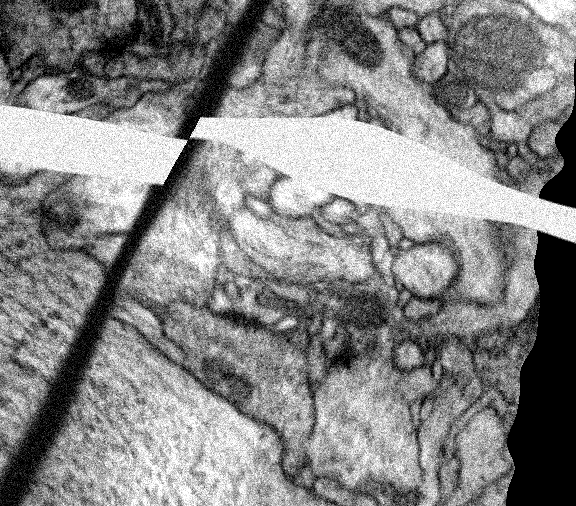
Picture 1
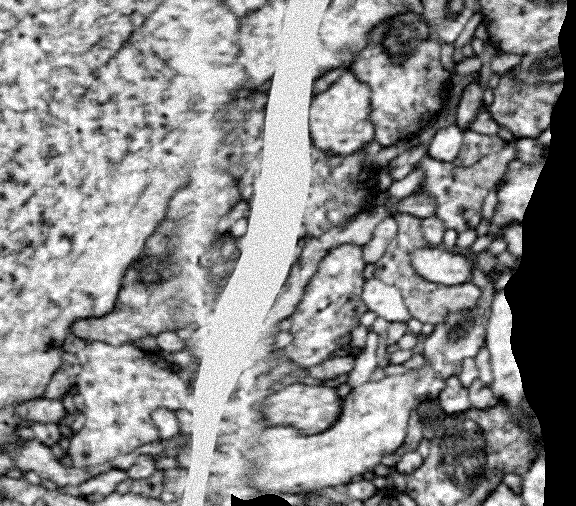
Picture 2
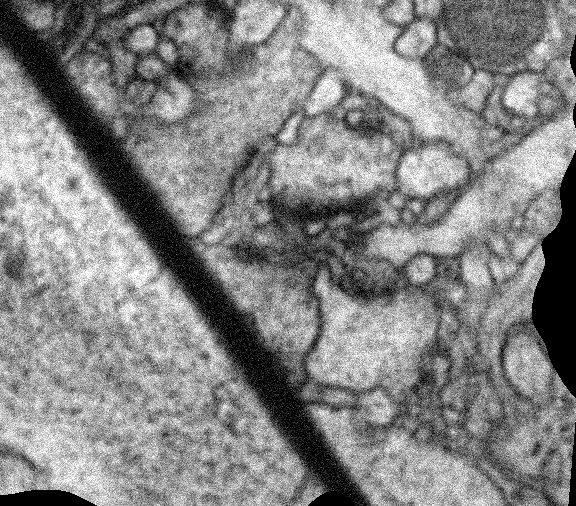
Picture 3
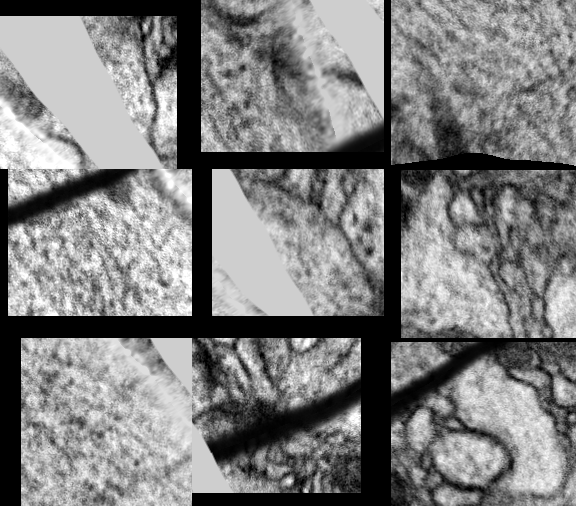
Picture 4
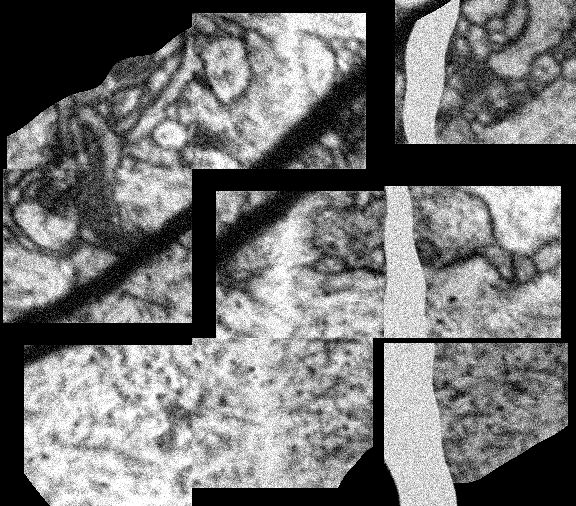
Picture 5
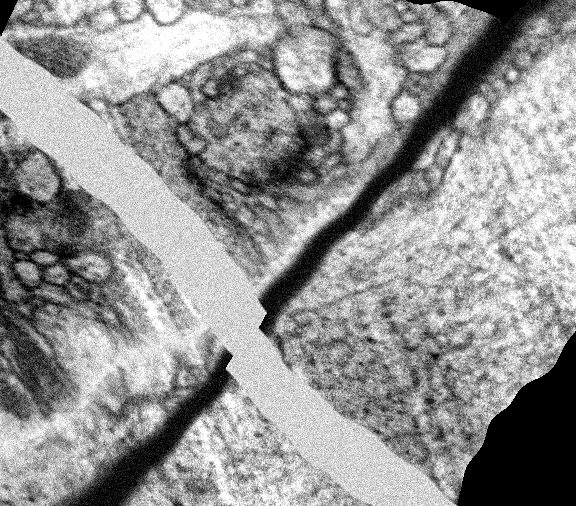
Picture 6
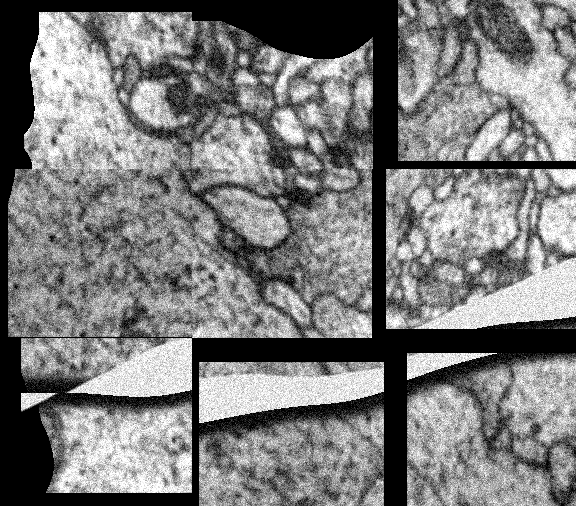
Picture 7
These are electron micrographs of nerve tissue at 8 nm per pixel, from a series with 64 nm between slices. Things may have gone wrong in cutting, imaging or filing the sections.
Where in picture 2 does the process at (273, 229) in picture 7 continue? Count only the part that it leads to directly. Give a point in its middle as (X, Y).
(339, 124)

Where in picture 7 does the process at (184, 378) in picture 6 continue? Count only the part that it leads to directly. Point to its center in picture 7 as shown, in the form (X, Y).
(230, 240)

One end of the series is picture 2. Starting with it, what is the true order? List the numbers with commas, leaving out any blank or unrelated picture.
2, 4, 1, 7, 5, 3, 6

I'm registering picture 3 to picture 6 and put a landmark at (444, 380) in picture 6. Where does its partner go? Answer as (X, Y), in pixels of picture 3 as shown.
(193, 434)

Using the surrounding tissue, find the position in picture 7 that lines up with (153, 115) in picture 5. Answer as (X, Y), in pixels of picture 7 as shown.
(278, 93)

